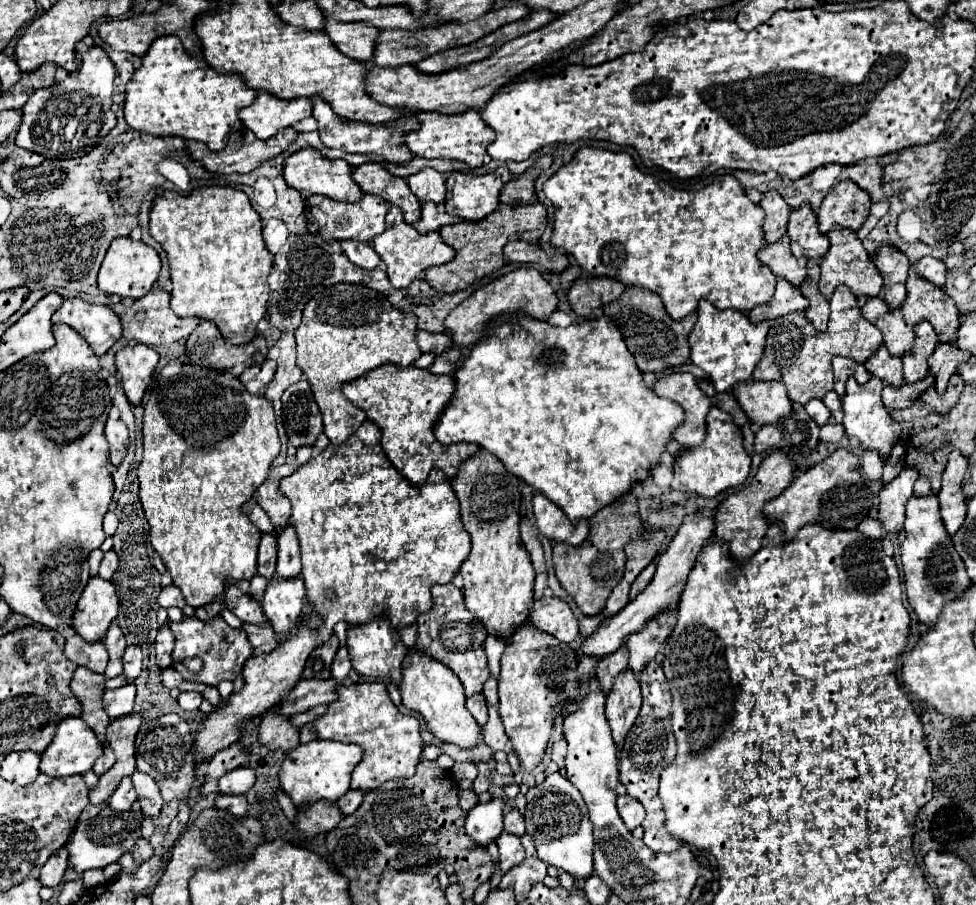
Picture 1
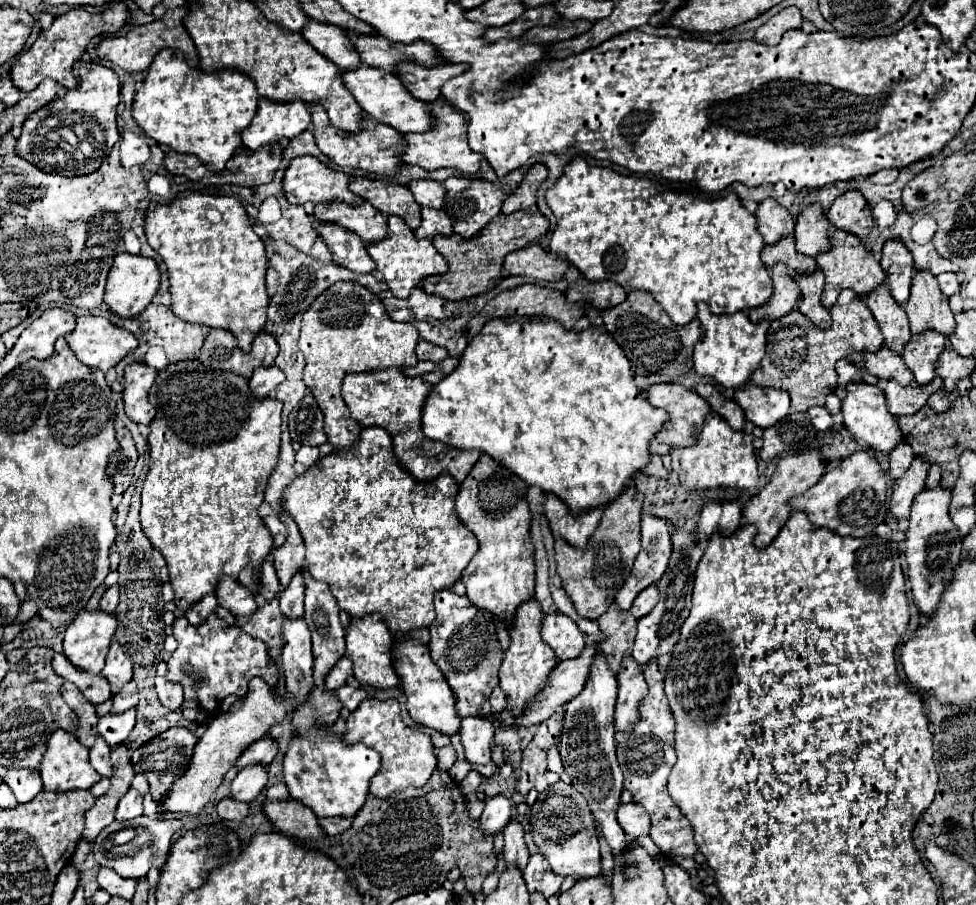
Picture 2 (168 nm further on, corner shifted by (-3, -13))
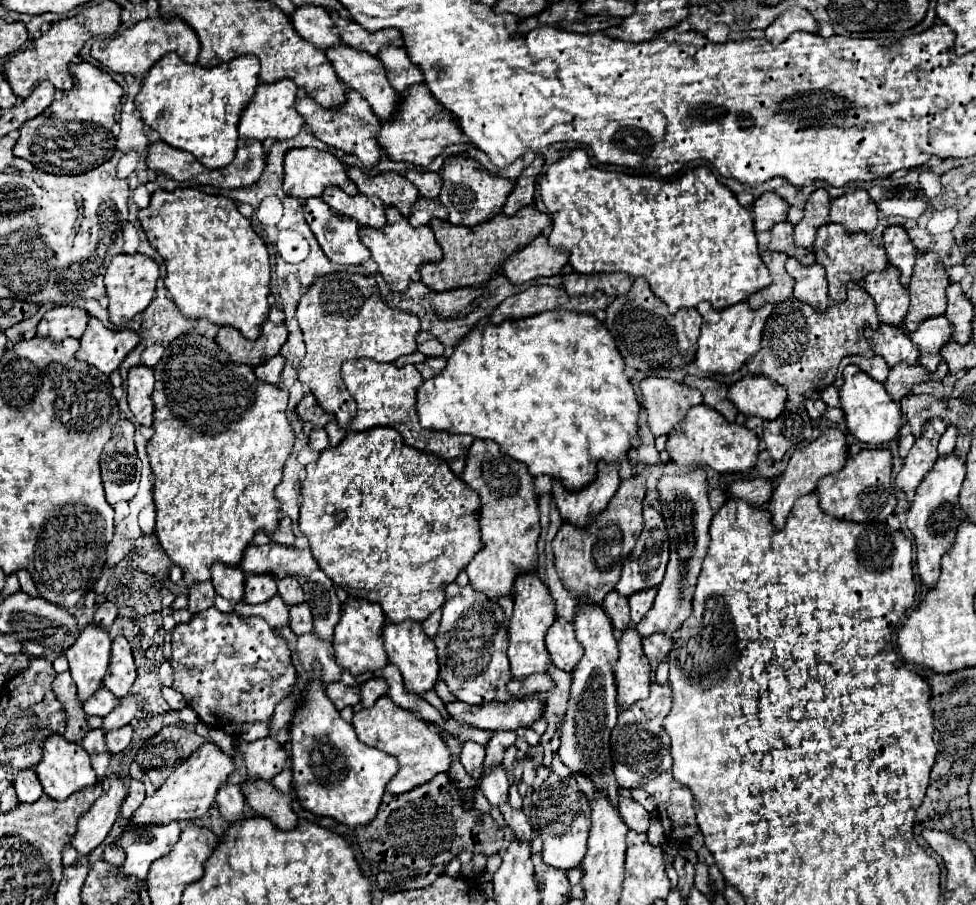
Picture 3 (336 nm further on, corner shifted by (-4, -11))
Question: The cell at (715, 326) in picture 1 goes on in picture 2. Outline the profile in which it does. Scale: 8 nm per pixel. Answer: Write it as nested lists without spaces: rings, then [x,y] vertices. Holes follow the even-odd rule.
[[[704,303],[698,305],[698,319],[702,325],[702,339],[694,347],[694,371],[716,379],[726,389],[744,387],[764,357],[768,321],[752,325],[742,311],[734,315],[714,315]]]

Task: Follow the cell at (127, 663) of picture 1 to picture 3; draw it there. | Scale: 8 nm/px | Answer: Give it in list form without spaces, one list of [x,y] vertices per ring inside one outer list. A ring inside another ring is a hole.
[[[127,695],[125,699],[121,699],[121,705],[109,713],[109,717],[103,719],[103,729],[105,731],[113,731],[119,729],[123,725],[129,725],[131,719],[137,713],[137,697],[135,695]]]

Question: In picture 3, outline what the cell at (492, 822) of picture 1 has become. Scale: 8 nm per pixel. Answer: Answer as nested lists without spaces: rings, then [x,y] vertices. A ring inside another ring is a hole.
[[[501,765],[489,769],[483,775],[483,779],[479,781],[479,789],[483,791],[483,795],[487,797],[487,801],[493,807],[499,807],[499,803],[505,803],[507,801],[507,791],[509,791],[507,771]]]

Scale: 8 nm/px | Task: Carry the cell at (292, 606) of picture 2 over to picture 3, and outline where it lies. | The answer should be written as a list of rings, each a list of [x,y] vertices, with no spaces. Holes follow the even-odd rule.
[[[307,603],[297,605],[297,607],[289,607],[291,609],[291,631],[299,637],[305,633],[313,633],[313,617],[311,617],[311,609]]]

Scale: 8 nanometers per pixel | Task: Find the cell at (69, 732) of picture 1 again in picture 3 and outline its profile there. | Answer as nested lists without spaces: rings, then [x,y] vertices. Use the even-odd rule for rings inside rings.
[[[51,735],[45,741],[43,747],[43,759],[41,763],[35,767],[35,773],[43,785],[43,791],[57,801],[65,801],[71,793],[77,793],[85,787],[91,787],[97,783],[97,775],[91,767],[89,755],[85,753],[85,749],[79,743],[69,743],[65,737],[61,735]]]

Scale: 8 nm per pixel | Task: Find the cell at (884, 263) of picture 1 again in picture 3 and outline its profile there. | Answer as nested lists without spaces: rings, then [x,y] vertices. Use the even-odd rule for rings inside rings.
[[[889,225],[883,233],[883,247],[887,251],[889,263],[901,271],[901,283],[907,287],[917,257],[917,249],[911,243],[907,231],[901,225]]]

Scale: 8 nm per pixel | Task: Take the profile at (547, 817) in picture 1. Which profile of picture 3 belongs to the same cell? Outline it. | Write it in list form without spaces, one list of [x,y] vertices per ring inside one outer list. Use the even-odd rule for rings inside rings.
[[[551,773],[539,789],[533,791],[531,819],[535,833],[543,839],[543,861],[555,869],[571,869],[577,867],[587,853],[587,837],[589,837],[589,801],[579,789],[573,777],[559,777]]]

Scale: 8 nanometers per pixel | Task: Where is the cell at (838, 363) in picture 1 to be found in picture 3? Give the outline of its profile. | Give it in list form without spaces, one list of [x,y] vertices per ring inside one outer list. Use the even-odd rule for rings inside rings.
[[[875,355],[875,357],[871,357],[871,359],[867,359],[867,357],[845,357],[843,361],[841,361],[841,367],[839,367],[839,373],[837,373],[837,379],[835,379],[835,387],[839,389],[841,387],[841,383],[843,383],[843,377],[841,377],[841,373],[843,373],[843,369],[849,365],[849,363],[855,363],[857,367],[861,367],[867,375],[871,375],[875,381],[885,381],[887,379],[887,373],[889,373],[889,367],[887,367],[887,363],[885,363],[885,359],[883,357],[879,357],[879,355]]]

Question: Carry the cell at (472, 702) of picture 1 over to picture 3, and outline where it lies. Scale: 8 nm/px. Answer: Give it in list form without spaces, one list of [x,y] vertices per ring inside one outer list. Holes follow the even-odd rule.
[[[463,743],[463,751],[461,751],[461,765],[465,767],[465,771],[477,779],[483,771],[483,759],[485,759],[485,747],[477,745],[477,743]]]

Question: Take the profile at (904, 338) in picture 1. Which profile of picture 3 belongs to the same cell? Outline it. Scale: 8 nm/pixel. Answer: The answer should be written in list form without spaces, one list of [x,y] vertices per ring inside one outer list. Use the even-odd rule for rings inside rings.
[[[889,265],[879,273],[869,273],[863,279],[865,291],[875,299],[879,319],[889,325],[901,325],[909,307],[909,291],[901,287],[897,267]]]

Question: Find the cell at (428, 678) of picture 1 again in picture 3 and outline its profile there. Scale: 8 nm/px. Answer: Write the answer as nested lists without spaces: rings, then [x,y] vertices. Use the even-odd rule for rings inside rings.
[[[401,621],[401,623],[387,623],[383,627],[383,643],[385,651],[391,663],[395,663],[403,675],[405,689],[409,693],[421,695],[429,689],[433,689],[437,675],[439,675],[439,665],[437,665],[437,647],[433,639],[429,639],[417,621]]]

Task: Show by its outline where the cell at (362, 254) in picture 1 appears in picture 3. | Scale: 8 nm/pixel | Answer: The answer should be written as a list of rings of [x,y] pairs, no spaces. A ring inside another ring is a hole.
[[[321,197],[307,199],[303,213],[321,249],[333,263],[359,265],[371,257],[369,249],[359,239],[359,225],[355,219],[333,211]]]

